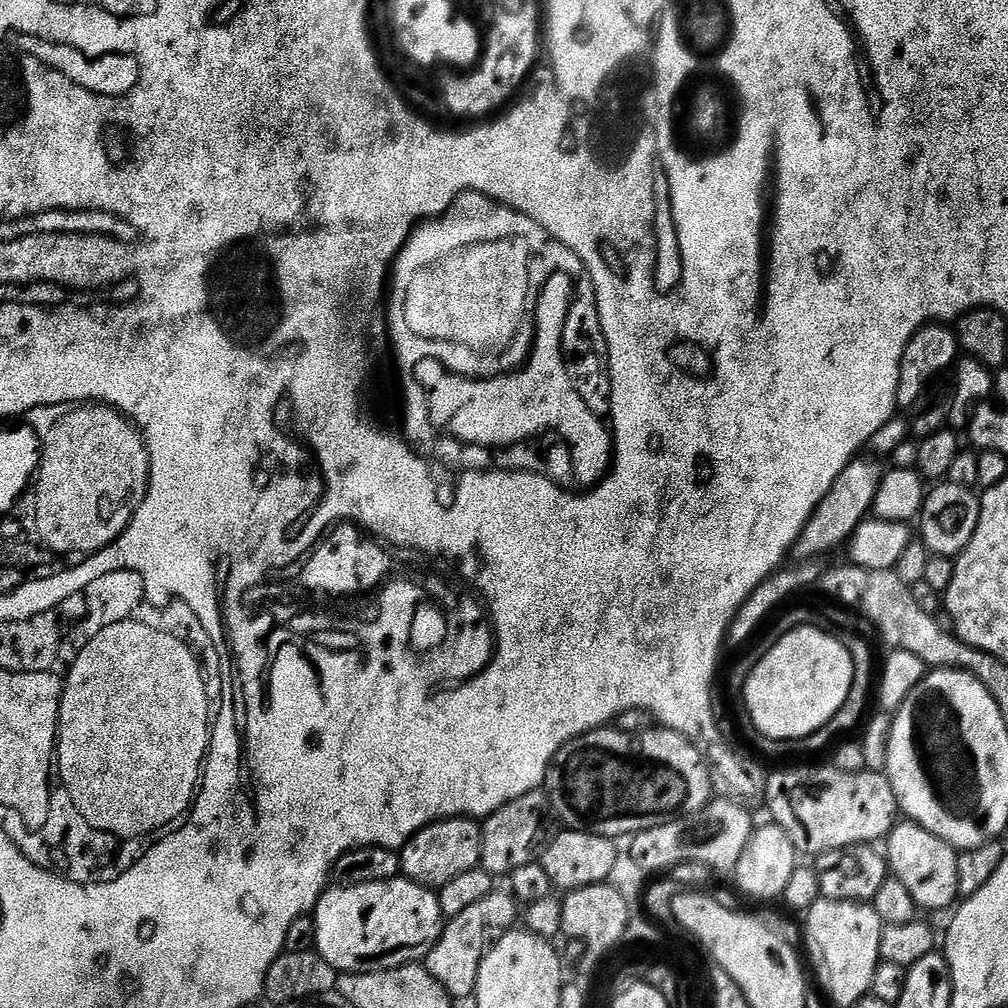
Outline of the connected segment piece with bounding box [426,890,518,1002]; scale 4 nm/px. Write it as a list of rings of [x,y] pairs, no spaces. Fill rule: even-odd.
[[[494,890],[482,902],[470,906],[463,914],[451,917],[445,923],[444,932],[440,941],[430,950],[426,958],[426,966],[438,982],[452,996],[453,1001],[460,1002],[467,998],[475,997],[476,983],[478,982],[478,970],[484,956],[492,948],[497,940],[500,940],[508,932],[513,931],[514,923],[518,920],[518,904],[507,891]]]

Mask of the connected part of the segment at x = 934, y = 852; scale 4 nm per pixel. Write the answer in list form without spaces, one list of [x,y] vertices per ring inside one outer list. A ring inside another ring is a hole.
[[[911,822],[897,823],[886,837],[887,844],[886,859],[891,875],[900,880],[906,890],[910,890],[918,907],[940,912],[943,908],[951,909],[957,903],[960,896],[957,849],[942,838],[930,834],[930,830],[926,830],[921,824]]]

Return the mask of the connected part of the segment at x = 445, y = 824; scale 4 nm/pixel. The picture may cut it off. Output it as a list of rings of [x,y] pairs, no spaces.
[[[466,816],[435,820],[414,833],[398,853],[403,879],[412,880],[423,888],[439,890],[446,886],[446,882],[458,878],[458,874],[480,867],[482,827],[475,819]]]

